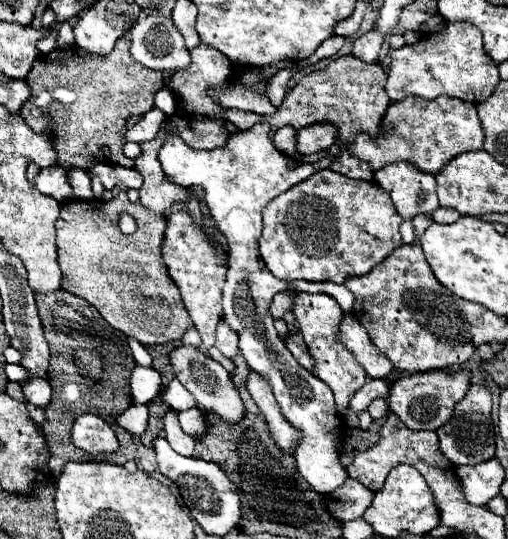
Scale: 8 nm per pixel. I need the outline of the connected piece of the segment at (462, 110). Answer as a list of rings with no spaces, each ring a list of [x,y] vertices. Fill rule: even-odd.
[[[408,96],[402,102],[392,102],[388,106],[378,138],[360,134],[348,152],[368,162],[374,170],[404,160],[414,164],[422,172],[436,174],[448,160],[456,158],[458,154],[480,148],[482,148],[482,126],[474,104],[460,102],[448,96],[440,96],[436,100]]]

